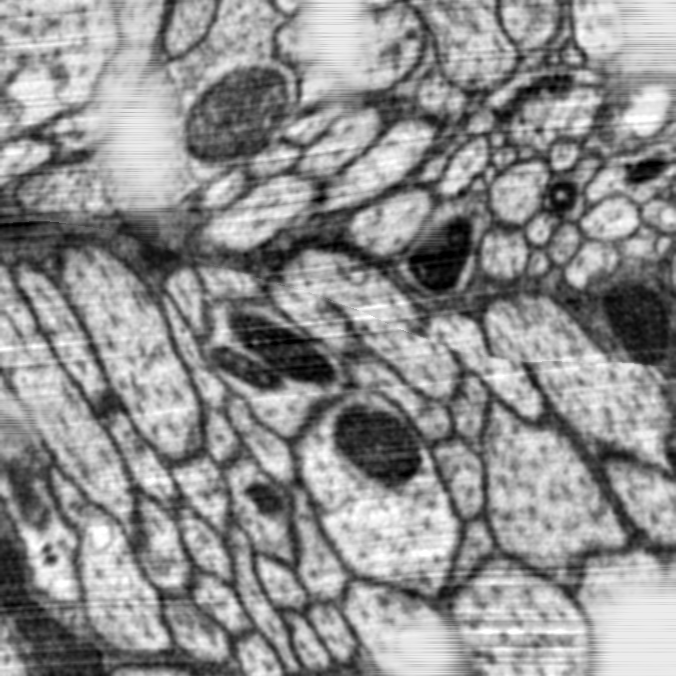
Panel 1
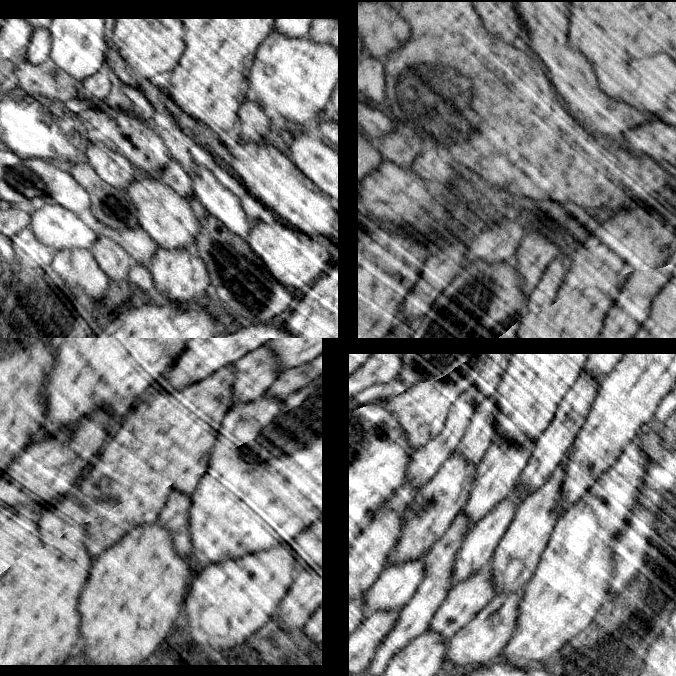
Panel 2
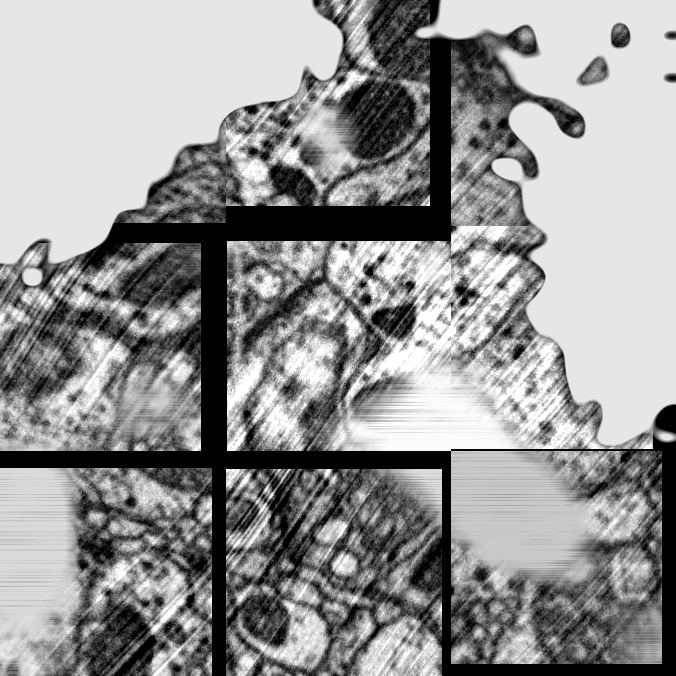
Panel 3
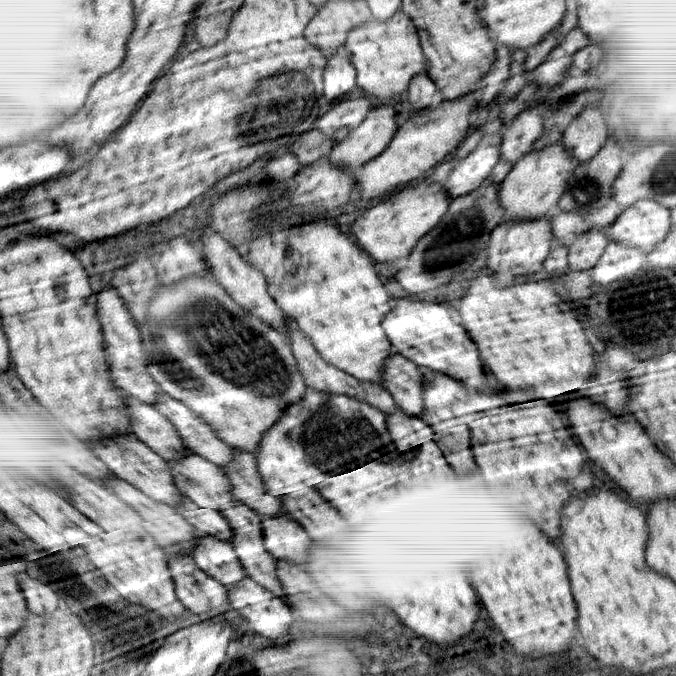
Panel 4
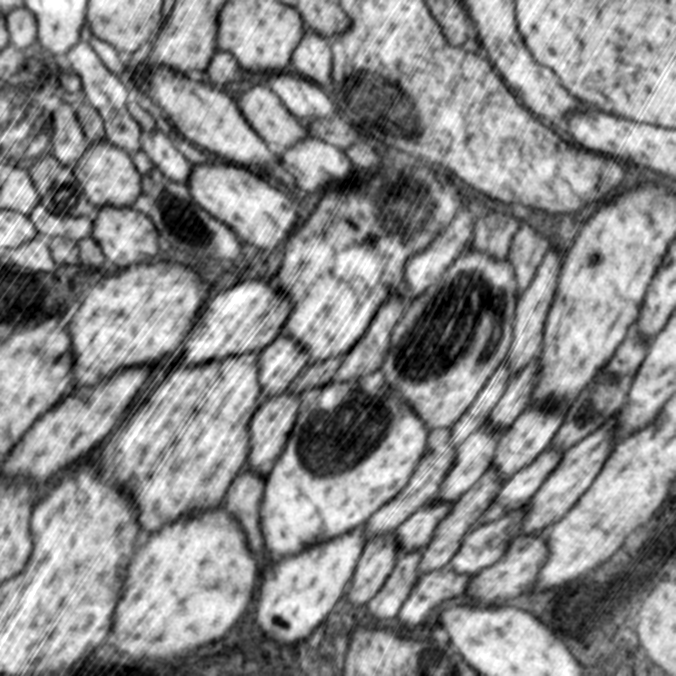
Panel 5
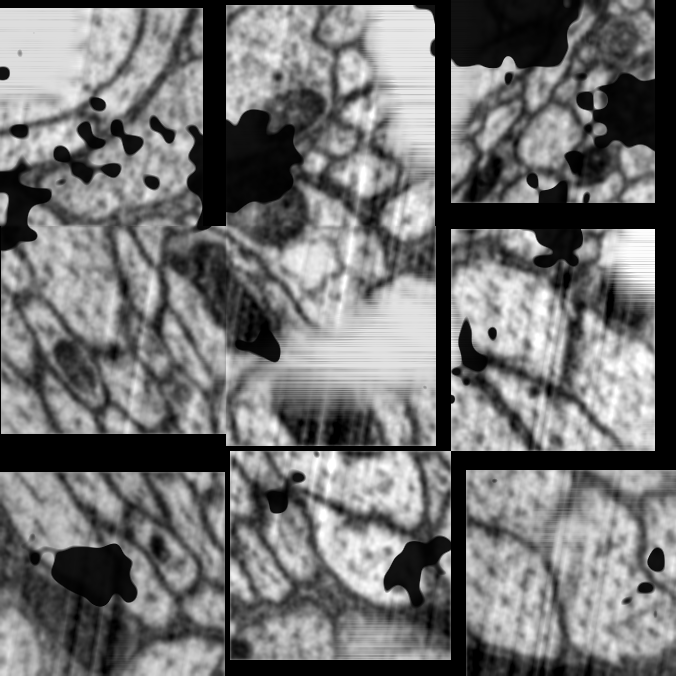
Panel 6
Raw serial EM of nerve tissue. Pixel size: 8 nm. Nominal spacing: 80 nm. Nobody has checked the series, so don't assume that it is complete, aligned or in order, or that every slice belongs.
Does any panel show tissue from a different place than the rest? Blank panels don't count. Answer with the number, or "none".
3

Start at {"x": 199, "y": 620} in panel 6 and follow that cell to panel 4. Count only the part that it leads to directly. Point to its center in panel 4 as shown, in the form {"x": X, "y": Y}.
{"x": 269, "y": 616}

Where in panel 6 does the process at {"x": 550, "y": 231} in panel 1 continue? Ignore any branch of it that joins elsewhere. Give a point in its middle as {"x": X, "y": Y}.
{"x": 607, "y": 189}

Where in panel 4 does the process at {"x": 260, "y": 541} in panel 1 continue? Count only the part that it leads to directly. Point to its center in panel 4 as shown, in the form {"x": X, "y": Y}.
{"x": 202, "y": 481}

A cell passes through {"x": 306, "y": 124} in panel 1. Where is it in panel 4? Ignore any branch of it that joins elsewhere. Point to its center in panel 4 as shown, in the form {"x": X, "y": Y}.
{"x": 351, "y": 114}

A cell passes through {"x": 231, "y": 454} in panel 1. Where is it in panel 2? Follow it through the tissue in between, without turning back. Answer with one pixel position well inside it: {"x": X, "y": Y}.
{"x": 479, "y": 433}

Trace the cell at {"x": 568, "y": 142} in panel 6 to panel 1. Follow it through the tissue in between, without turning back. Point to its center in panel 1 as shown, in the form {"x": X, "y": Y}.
{"x": 519, "y": 192}

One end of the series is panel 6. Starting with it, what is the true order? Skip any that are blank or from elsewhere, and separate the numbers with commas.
6, 5, 4, 2, 1

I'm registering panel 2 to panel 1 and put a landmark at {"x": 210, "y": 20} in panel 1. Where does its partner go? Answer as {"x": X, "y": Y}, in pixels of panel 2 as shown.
{"x": 480, "y": 9}

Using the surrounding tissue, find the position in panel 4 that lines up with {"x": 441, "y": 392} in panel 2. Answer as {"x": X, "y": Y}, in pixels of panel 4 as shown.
{"x": 224, "y": 407}

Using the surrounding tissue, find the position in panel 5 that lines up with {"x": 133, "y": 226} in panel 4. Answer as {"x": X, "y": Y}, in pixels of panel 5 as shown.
{"x": 526, "y": 208}

